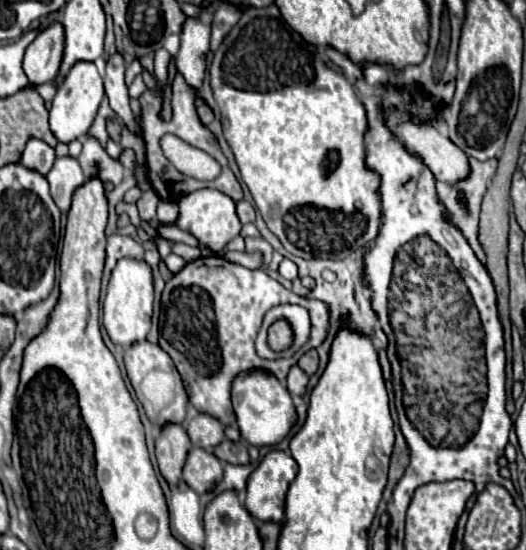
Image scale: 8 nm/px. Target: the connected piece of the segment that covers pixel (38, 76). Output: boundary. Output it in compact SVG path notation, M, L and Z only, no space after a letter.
M60 21L40 31L40 35L28 45L24 55L24 73L34 85L54 81L62 65L66 37Z

